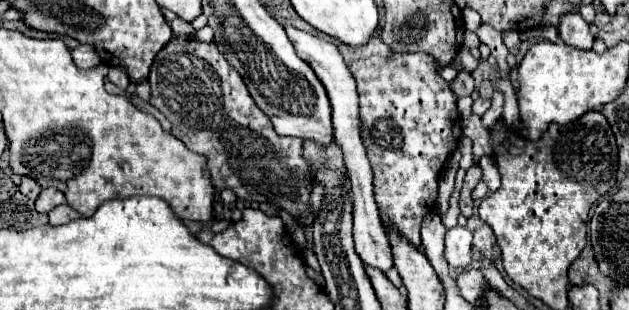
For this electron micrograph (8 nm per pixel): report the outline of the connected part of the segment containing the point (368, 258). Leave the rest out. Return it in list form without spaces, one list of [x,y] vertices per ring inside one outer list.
[[[284,26],[292,46],[296,48],[298,56],[304,58],[304,62],[314,68],[314,74],[326,88],[326,94],[330,98],[332,106],[332,128],[334,128],[334,140],[344,152],[344,164],[346,164],[346,174],[350,180],[350,194],[354,202],[354,244],[356,252],[362,258],[364,264],[372,264],[374,268],[380,268],[382,272],[388,272],[392,268],[392,254],[390,254],[390,244],[386,236],[386,228],[380,220],[378,206],[374,202],[374,192],[372,192],[372,168],[366,158],[366,150],[360,138],[360,120],[358,120],[358,94],[356,94],[356,82],[348,70],[348,66],[342,60],[342,54],[338,52],[336,44],[322,40],[318,36],[312,36],[308,32],[296,30],[292,26]]]

